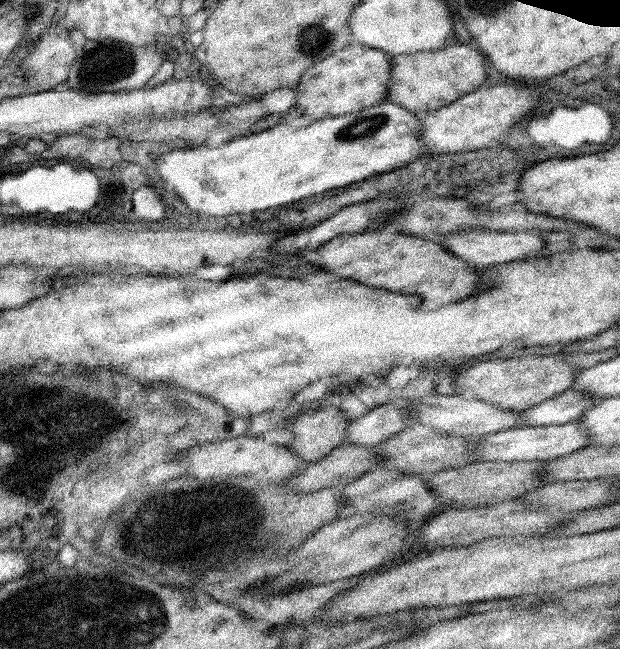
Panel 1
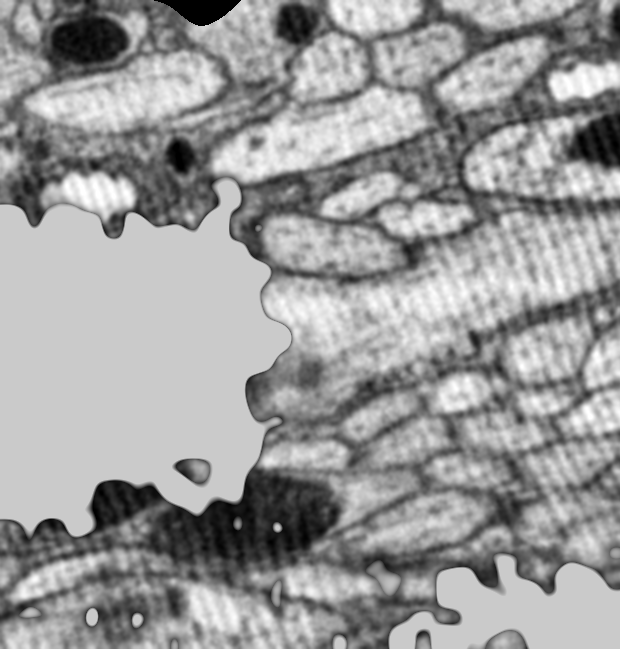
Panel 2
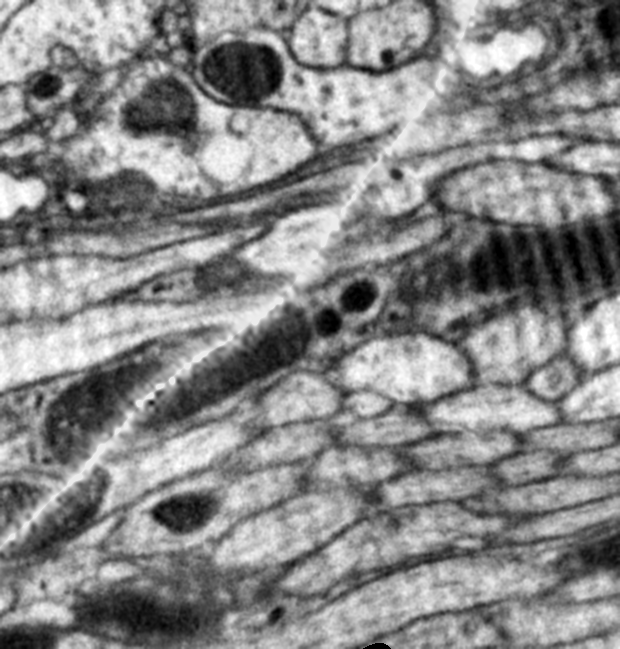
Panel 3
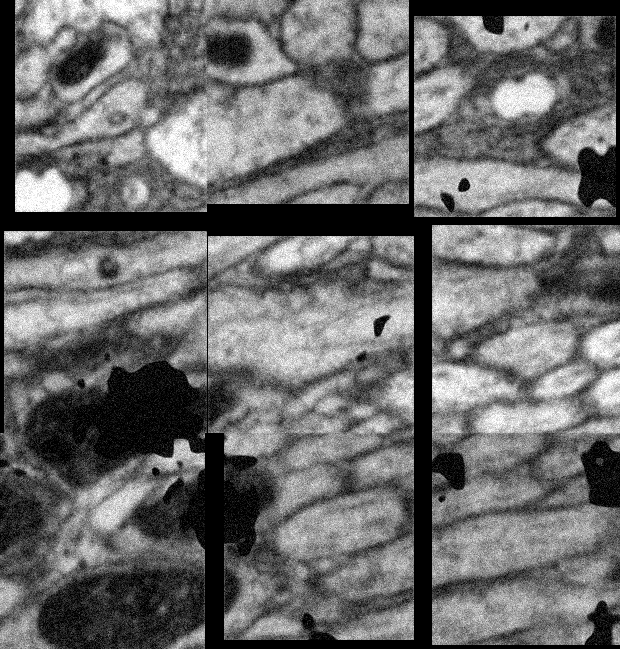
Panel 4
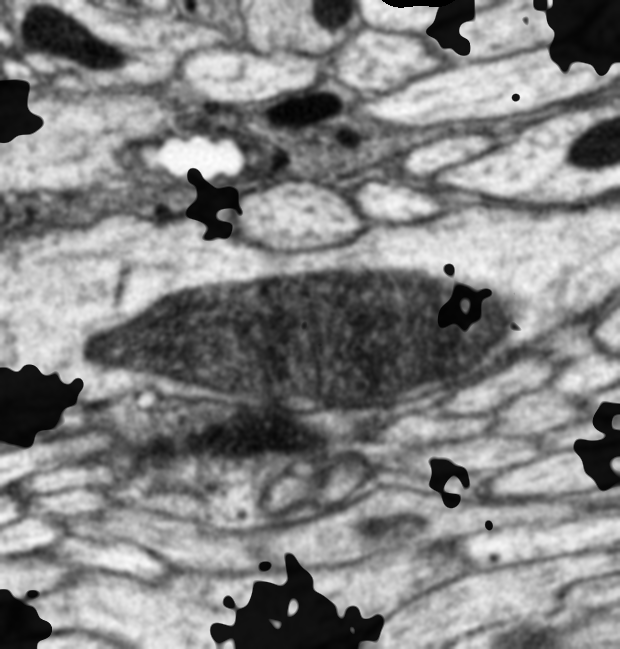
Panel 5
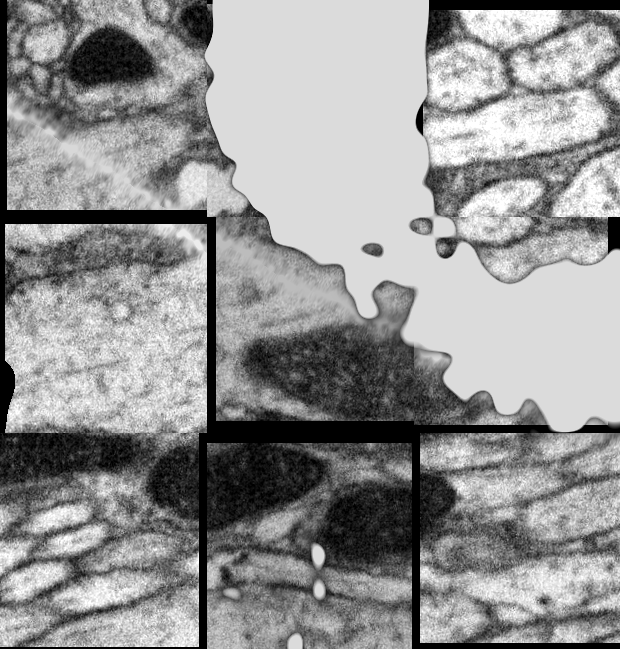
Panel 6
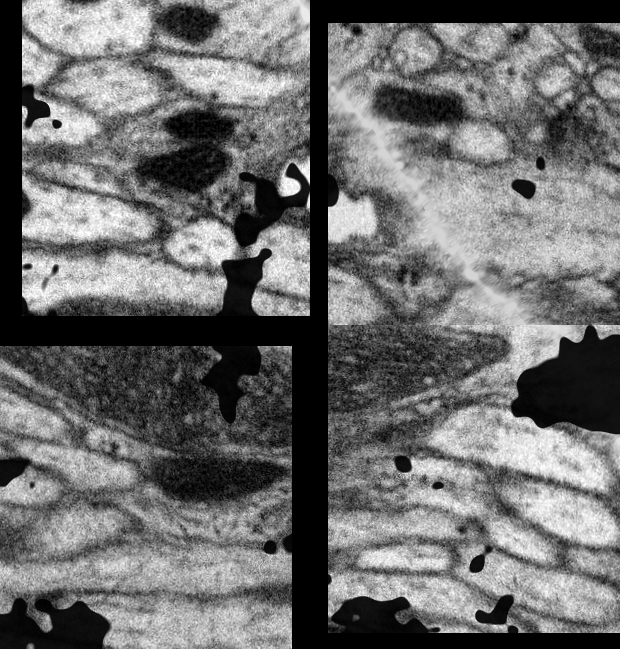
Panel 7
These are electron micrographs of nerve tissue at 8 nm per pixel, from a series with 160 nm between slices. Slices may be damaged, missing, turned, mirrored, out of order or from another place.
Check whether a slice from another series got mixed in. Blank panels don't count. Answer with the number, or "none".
none

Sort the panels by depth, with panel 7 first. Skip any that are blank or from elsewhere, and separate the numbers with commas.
7, 5, 6, 2, 1, 4, 3

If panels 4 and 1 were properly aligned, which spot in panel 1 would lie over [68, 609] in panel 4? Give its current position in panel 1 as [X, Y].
[3, 617]

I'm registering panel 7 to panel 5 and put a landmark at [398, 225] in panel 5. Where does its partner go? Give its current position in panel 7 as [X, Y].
[182, 265]

